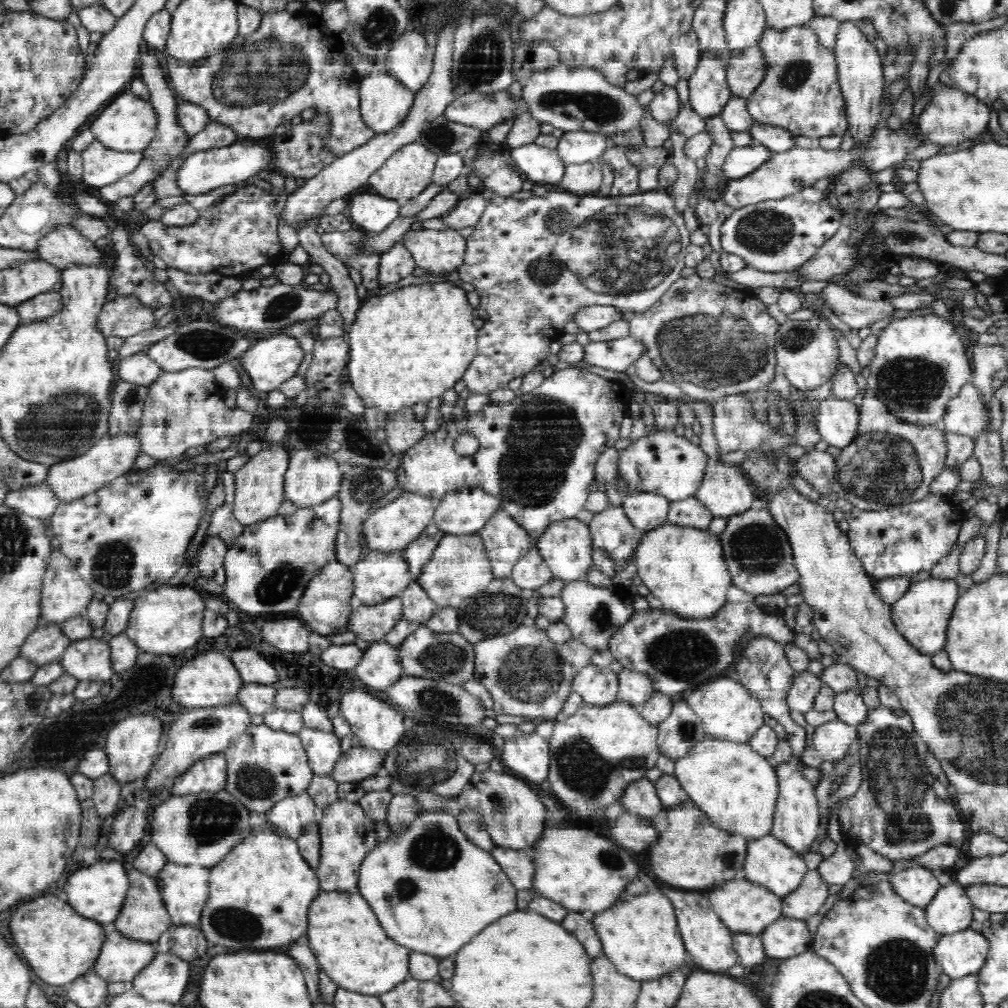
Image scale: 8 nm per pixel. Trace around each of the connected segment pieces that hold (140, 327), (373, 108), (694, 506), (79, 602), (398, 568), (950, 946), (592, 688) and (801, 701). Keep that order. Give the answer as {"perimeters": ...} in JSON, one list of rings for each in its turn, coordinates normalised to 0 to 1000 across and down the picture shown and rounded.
{"perimeters":[[[[133,292],[115,293],[99,310],[99,324],[103,332],[127,335],[157,323],[155,305],[141,301]]],[[[371,63],[369,71],[358,78],[356,94],[358,97],[358,116],[372,133],[385,133],[401,122],[413,100],[413,92],[403,87],[399,80],[383,69],[383,63]]],[[[688,492],[675,496],[675,498],[667,498],[664,502],[663,518],[667,522],[674,522],[675,524],[702,526],[708,513]]],[[[61,546],[52,548],[42,591],[44,617],[63,618],[77,611],[89,601],[93,588]]],[[[367,548],[349,563],[351,604],[381,599],[386,592],[397,591],[410,577],[400,548],[378,550]]],[[[964,922],[933,929],[928,949],[942,972],[967,968],[980,952],[982,938],[972,925]]],[[[585,659],[574,665],[565,686],[571,687],[578,698],[599,701],[612,697],[614,680],[613,669]]],[[[808,668],[791,669],[781,690],[785,704],[798,709],[800,706],[808,705],[810,690],[816,680],[816,675]]]]}

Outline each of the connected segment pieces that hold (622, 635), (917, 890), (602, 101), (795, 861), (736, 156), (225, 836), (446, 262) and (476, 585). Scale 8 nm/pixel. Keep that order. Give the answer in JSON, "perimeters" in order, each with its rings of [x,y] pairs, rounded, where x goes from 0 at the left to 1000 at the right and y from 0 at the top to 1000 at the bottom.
{"perimeters":[[[[726,581],[721,591],[722,597],[711,611],[704,615],[679,614],[659,607],[657,604],[631,606],[625,618],[607,631],[605,647],[610,655],[618,659],[619,663],[643,671],[652,687],[665,690],[670,696],[679,693],[682,688],[700,679],[725,670],[728,661],[738,654],[738,645],[744,641],[746,635],[761,633],[776,644],[790,640],[790,626],[782,619],[782,615],[778,615],[776,611],[758,609],[750,601],[747,589]]],[[[904,860],[898,863],[895,863],[887,869],[882,870],[883,882],[889,890],[893,891],[893,894],[899,895],[899,898],[907,900],[907,902],[912,902],[919,904],[922,901],[922,898],[925,896],[931,885],[934,883],[931,873],[929,873],[929,865],[922,863],[917,860]]],[[[558,62],[549,68],[528,71],[522,78],[518,92],[528,106],[526,111],[530,117],[559,130],[583,130],[599,134],[611,130],[623,130],[626,125],[634,124],[636,113],[639,111],[632,102],[631,94],[621,93],[617,86],[605,83],[595,71],[581,67],[567,68]]],[[[764,827],[764,829],[758,829],[750,835],[743,836],[737,872],[746,878],[750,878],[750,880],[756,880],[760,884],[764,884],[767,889],[770,889],[770,892],[776,894],[792,884],[801,863],[802,861],[796,849],[784,843]]],[[[746,143],[740,147],[729,146],[718,165],[718,174],[723,179],[746,175],[766,159],[767,151],[756,143]]],[[[225,784],[200,786],[190,790],[167,788],[161,800],[153,806],[149,828],[151,837],[165,847],[168,855],[209,862],[251,826],[248,807],[249,804]]],[[[405,226],[398,240],[407,247],[412,263],[426,272],[450,272],[462,260],[462,237],[452,227]]],[[[443,531],[431,547],[427,558],[419,563],[419,567],[414,577],[421,582],[436,604],[456,602],[457,598],[481,585],[486,576],[491,574],[482,544],[474,531]]]]}

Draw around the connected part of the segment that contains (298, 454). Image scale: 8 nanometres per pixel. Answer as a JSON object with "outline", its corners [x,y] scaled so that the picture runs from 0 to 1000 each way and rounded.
{"outline":[[[313,444],[289,447],[284,495],[304,502],[323,496],[334,485],[336,467],[338,461],[328,452],[314,448]]]}

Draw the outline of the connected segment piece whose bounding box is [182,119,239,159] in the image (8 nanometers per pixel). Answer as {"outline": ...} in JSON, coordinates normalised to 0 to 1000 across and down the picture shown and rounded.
{"outline":[[[209,118],[209,120],[198,130],[195,131],[185,147],[185,153],[181,153],[181,158],[192,151],[218,147],[230,143],[237,137],[236,130],[228,126],[226,122]]]}

